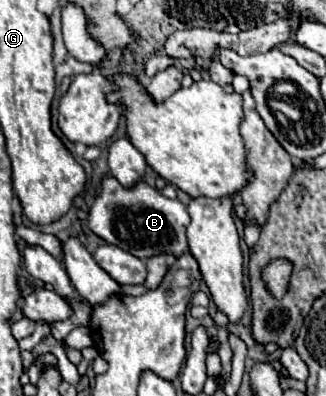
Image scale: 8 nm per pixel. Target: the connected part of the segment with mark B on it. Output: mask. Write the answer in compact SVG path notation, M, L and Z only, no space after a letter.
M115 177L103 179L103 189L89 211L89 229L93 233L101 233L101 239L107 243L131 251L131 255L143 261L153 255L183 255L187 251L187 225L189 213L179 199L167 199L147 183L125 189Z

